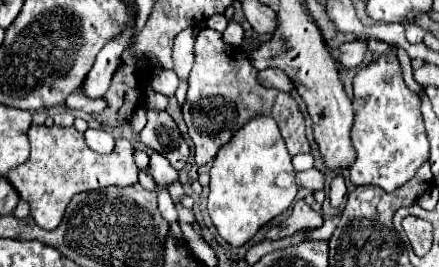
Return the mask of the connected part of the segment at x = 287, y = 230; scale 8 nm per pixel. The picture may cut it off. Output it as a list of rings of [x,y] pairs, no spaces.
[[[298,200],[292,208],[292,214],[282,220],[280,224],[272,226],[268,232],[266,232],[266,238],[268,240],[280,240],[280,238],[286,238],[286,236],[292,236],[300,230],[308,230],[308,228],[320,228],[322,226],[322,216],[318,212],[314,212],[304,200]]]

